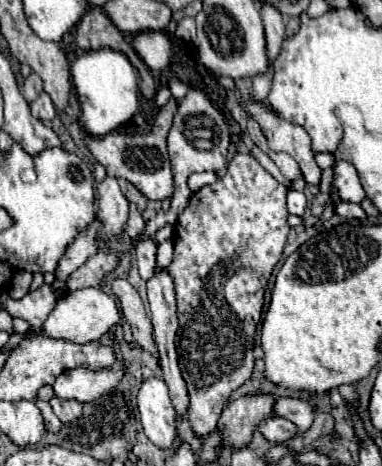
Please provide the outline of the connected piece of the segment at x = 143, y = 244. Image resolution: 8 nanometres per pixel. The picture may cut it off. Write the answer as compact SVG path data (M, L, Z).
M151 239L135 243L137 267L139 267L139 275L143 281L149 281L155 273L155 253L157 253L157 245Z

